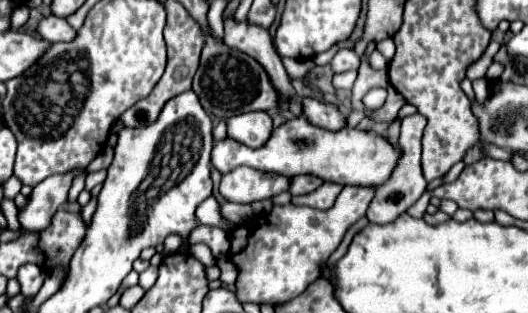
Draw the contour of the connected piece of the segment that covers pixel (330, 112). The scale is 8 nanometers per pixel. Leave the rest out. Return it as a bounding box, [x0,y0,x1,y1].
[302,97,346,131]

